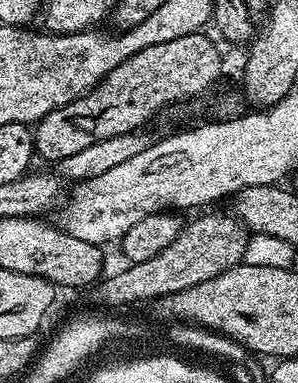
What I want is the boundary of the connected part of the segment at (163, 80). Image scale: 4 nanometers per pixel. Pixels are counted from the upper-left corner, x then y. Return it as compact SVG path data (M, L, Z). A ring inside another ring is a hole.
M205 32L189 33L180 39L171 39L169 43L146 47L144 51L132 55L132 59L120 63L120 67L116 67L116 71L102 80L91 93L85 93L80 99L52 110L47 117L37 122L34 129L37 156L57 163L62 161L62 153L76 155L76 151L84 151L84 147L92 147L92 143L100 143L100 139L112 139L112 135L141 130L161 109L166 109L177 101L186 101L189 97L198 97L205 89L212 88L222 77L222 53L218 50L219 42L213 36L206 36Z

